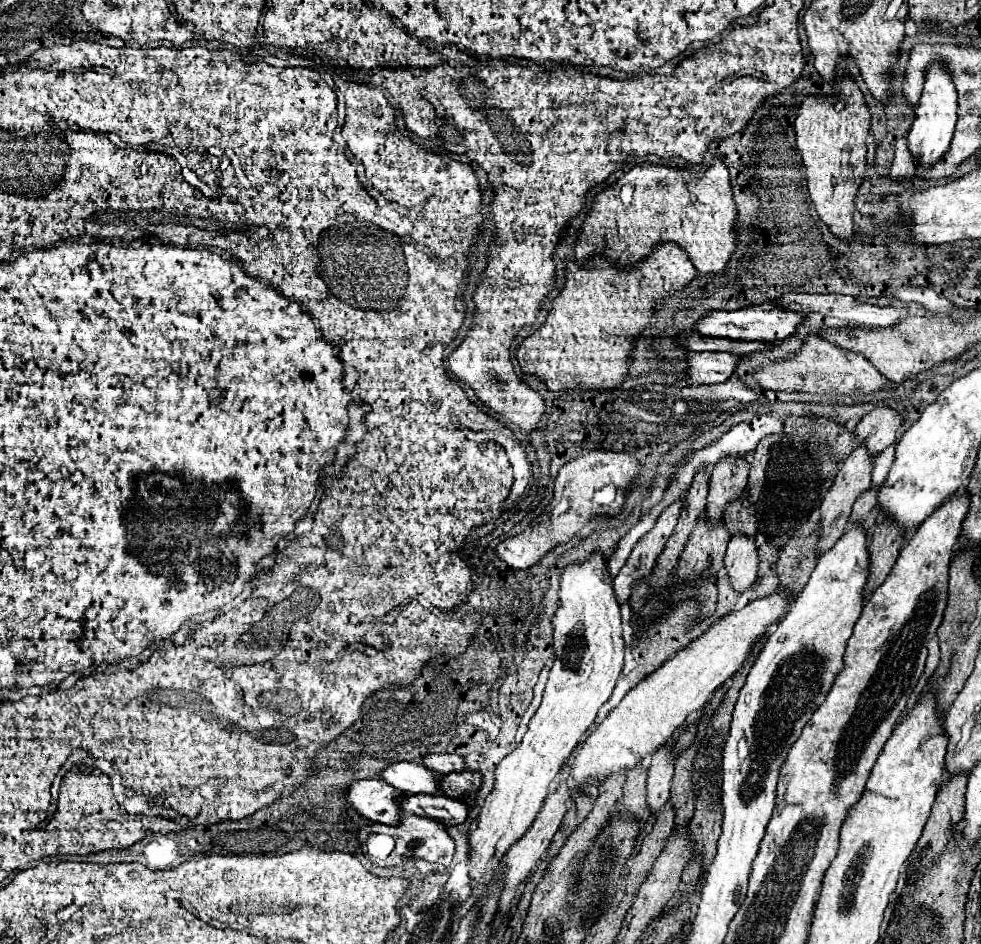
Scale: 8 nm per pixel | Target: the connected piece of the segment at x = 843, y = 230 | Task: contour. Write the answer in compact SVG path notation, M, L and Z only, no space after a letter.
M846 76L836 100L808 96L798 110L794 130L796 150L806 168L808 192L820 220L834 236L850 240L854 234L856 194L866 178L866 138L870 134L870 112L858 84Z

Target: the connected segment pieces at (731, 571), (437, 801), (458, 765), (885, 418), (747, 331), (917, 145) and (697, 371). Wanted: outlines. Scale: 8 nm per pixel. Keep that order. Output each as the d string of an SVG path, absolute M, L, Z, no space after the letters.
M732 538L728 542L724 568L728 572L730 586L734 588L734 592L740 594L748 586L752 586L758 570L756 542L750 542L750 538Z
M418 794L418 796L406 796L402 800L402 810L416 816L426 816L442 822L444 826L456 826L462 824L468 816L468 808L448 796L432 796L432 794Z
M432 754L432 756L422 758L422 762L424 762L424 766L428 766L430 770L434 770L438 774L450 774L450 772L466 770L466 762L458 754Z
M880 406L858 422L858 426L854 428L854 438L858 446L866 446L870 458L876 458L894 442L902 422L902 412Z
M760 304L736 312L708 312L696 330L704 336L714 336L714 338L734 338L734 340L762 340L762 342L776 342L776 340L786 340L792 334L796 334L798 326L804 324L804 316L788 310L772 310L772 304Z
M940 62L930 64L926 72L924 92L916 108L916 118L908 132L908 150L916 166L932 166L950 150L950 142L952 142L954 126L956 126L956 108L958 108L958 98L956 98L956 90L954 90L950 74L946 72L944 64Z
M688 352L684 362L690 368L688 384L718 384L736 372L740 356L730 352Z

